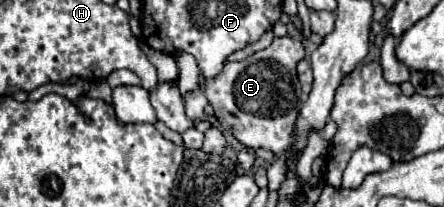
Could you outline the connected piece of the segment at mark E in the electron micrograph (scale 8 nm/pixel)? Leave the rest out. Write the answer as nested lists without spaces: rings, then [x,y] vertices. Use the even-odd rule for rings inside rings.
[[[285,35],[285,37],[275,37],[273,43],[267,49],[253,53],[251,57],[247,57],[241,63],[227,61],[223,65],[223,71],[213,81],[205,83],[205,95],[207,95],[209,103],[215,109],[215,119],[219,121],[219,125],[223,129],[231,131],[233,137],[249,149],[259,149],[261,147],[261,149],[273,151],[275,155],[281,155],[281,151],[287,151],[291,135],[293,135],[293,121],[297,119],[297,113],[301,109],[299,91],[291,91],[291,85],[297,85],[295,65],[303,57],[305,57],[303,43]]]

